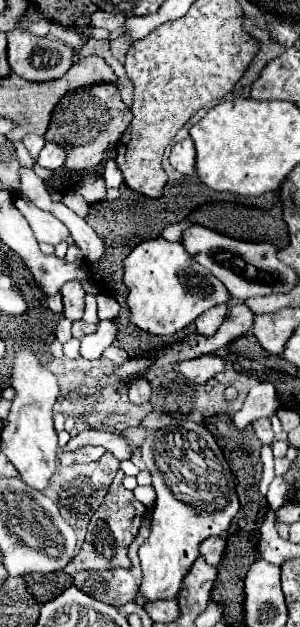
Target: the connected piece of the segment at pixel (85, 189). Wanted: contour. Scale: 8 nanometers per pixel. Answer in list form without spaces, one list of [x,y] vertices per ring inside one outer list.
[[[83,174],[81,176],[81,182],[77,186],[77,192],[91,204],[91,202],[99,202],[99,200],[105,200],[107,196],[107,188],[105,188],[105,180],[103,176],[97,176],[97,174]]]

